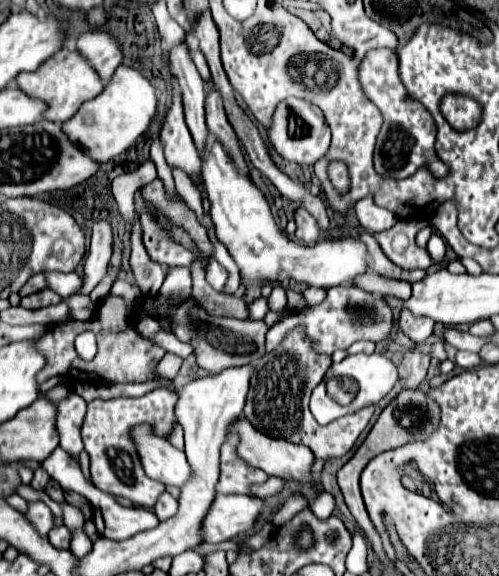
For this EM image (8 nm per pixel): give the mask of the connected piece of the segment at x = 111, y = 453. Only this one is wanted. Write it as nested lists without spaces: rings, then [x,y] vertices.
[[[154,389],[142,397],[116,397],[116,399],[96,399],[88,403],[88,411],[82,423],[82,441],[84,449],[90,455],[90,473],[92,481],[100,491],[106,491],[116,497],[124,497],[132,501],[136,507],[152,509],[166,491],[162,483],[150,479],[140,463],[140,455],[136,451],[136,443],[132,439],[132,427],[136,425],[150,425],[154,435],[162,435],[168,439],[176,421],[174,407],[176,407],[178,393],[170,389]]]

